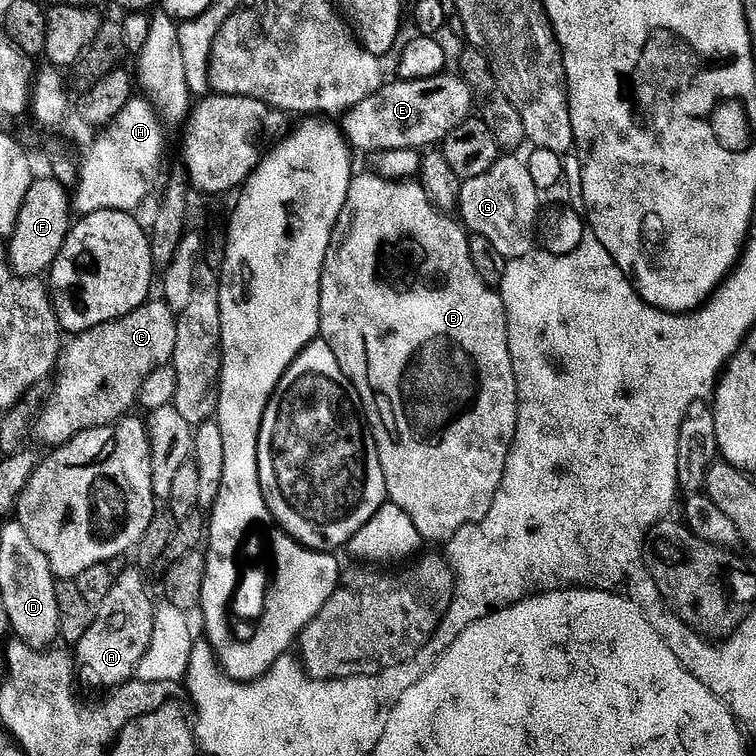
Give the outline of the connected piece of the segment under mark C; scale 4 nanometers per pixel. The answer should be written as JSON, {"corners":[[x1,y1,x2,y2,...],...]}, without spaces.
{"corners":[[152,298,122,318,73,335,60,353,55,388,137,388,143,393,147,376,172,359,177,319,163,299]]}

